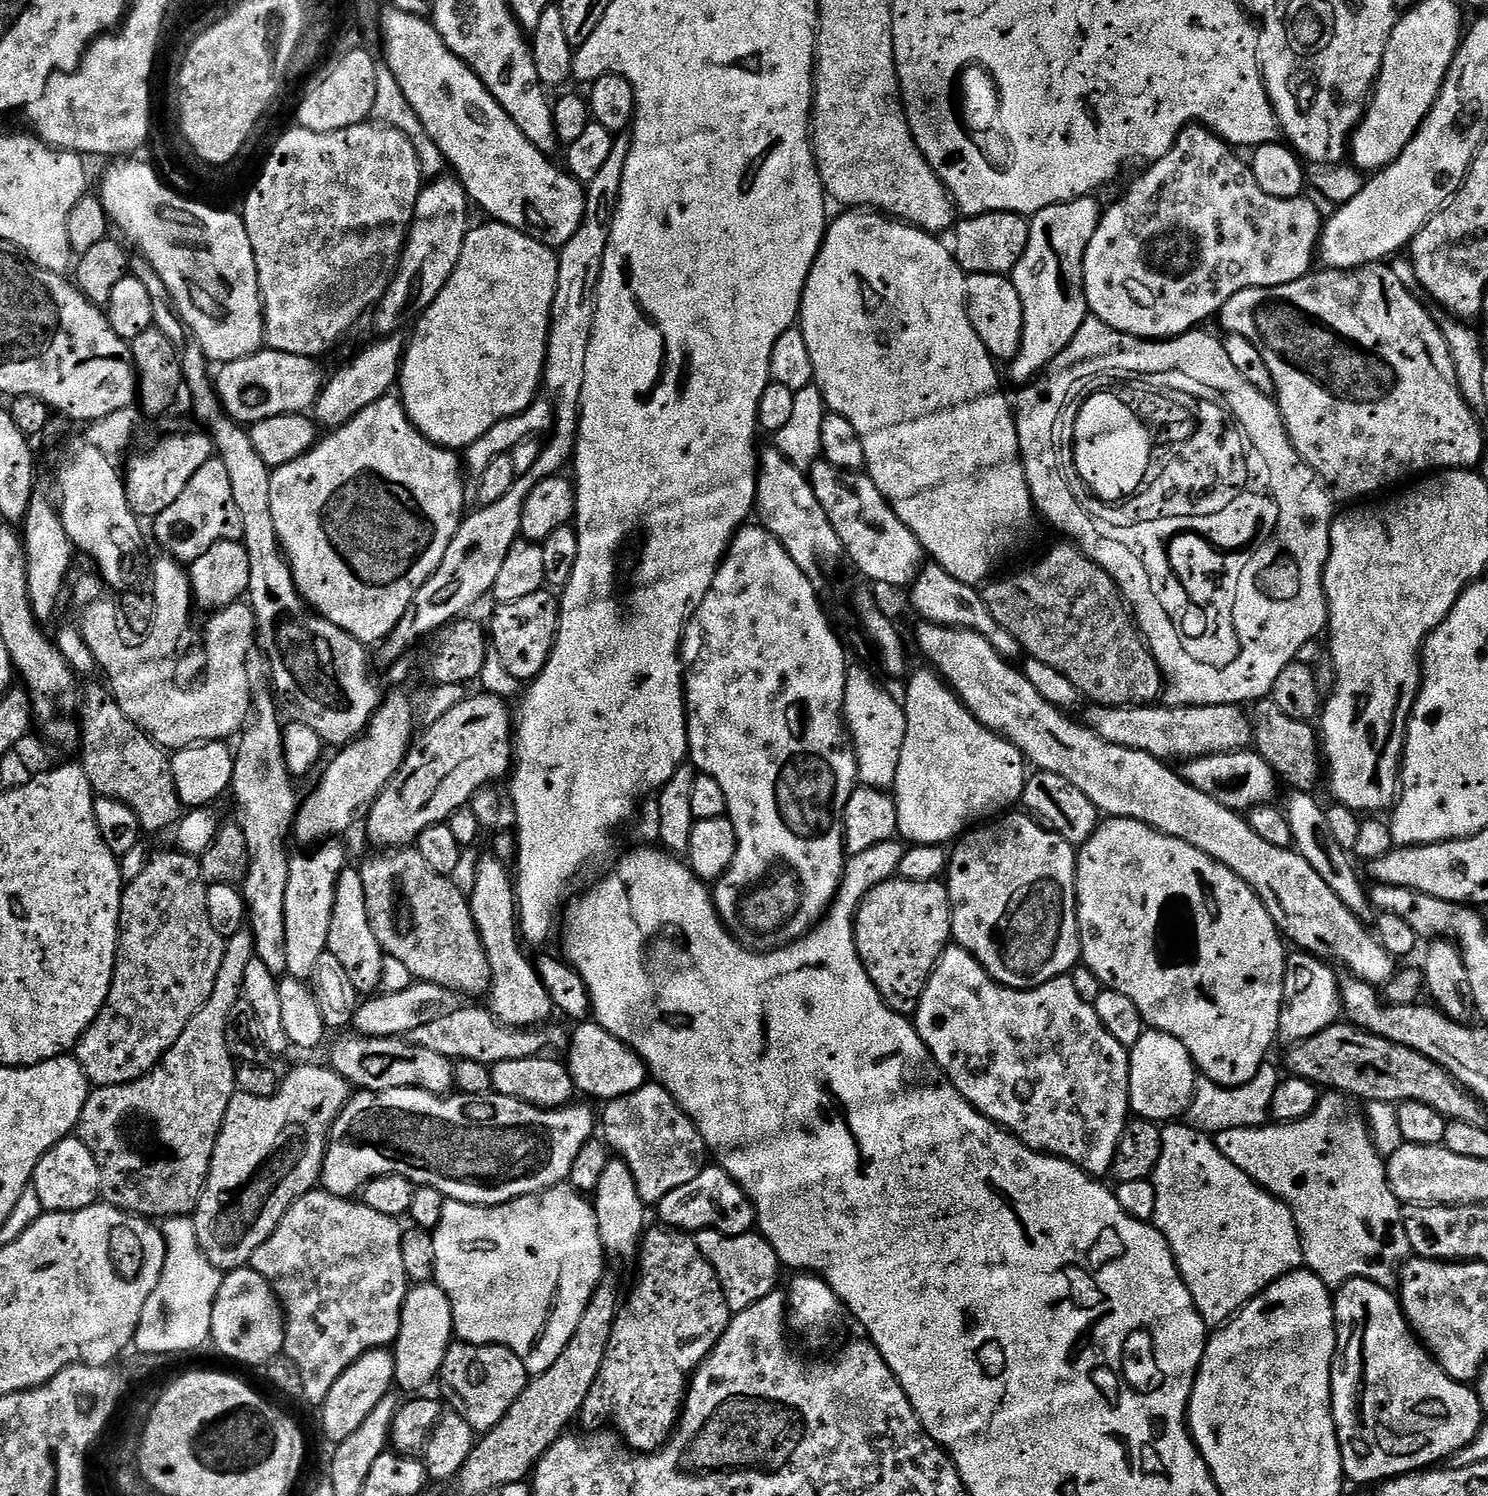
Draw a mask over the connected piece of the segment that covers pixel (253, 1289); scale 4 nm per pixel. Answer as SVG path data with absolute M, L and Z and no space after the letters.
M245 1266L227 1273L221 1282L216 1301L213 1306L211 1343L216 1343L216 1348L228 1360L237 1360L240 1364L267 1365L284 1352L284 1337L286 1335L286 1321L279 1300L276 1299L276 1291L272 1283L262 1274L258 1274Z

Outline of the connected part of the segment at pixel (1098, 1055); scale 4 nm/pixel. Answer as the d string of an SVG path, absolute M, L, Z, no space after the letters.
M949 946L940 955L943 960L948 960L944 964L944 972L936 973L936 980L929 978L924 986L924 993L916 1002L914 1013L914 1030L920 1036L928 1055L936 1061L937 1068L943 1075L948 1077L948 1081L954 1085L970 1101L980 1113L993 1124L999 1124L1001 1128L1015 1134L1023 1143L1027 1144L1034 1152L1043 1152L1049 1156L1055 1156L1061 1161L1069 1160L1072 1164L1077 1164L1081 1173L1093 1178L1104 1178L1112 1171L1114 1162L1114 1150L1118 1146L1118 1138L1122 1138L1122 1130L1130 1119L1130 1109L1128 1095L1130 1094L1130 1062L1129 1049L1118 1038L1114 1038L1102 1026L1093 1005L1082 1002L1078 998L1078 990L1074 990L1071 975L1055 976L1052 980L1047 980L1044 984L1039 984L1037 988L1031 990L1017 990L1006 988L1003 983L997 982L993 977L985 972L983 966L977 962L967 950L959 946Z

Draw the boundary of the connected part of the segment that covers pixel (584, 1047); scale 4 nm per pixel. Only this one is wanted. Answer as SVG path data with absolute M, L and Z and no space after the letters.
M594 1020L583 1021L575 1028L569 1037L566 1067L581 1095L584 1093L600 1099L600 1102L607 1102L633 1093L647 1083L647 1064L628 1045L614 1038Z

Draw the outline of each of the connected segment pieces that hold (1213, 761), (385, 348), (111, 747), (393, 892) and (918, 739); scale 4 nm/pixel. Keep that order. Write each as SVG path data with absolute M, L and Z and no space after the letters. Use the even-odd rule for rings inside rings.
M1243 750L1226 754L1212 754L1200 758L1189 759L1179 767L1179 774L1188 784L1203 793L1217 795L1220 788L1226 788L1233 783L1244 782L1240 786L1228 788L1219 797L1224 806L1239 812L1249 811L1272 802L1278 785L1278 777L1269 763L1255 750Z
M400 334L385 335L377 339L377 344L369 346L360 353L341 372L336 373L332 381L325 383L320 390L320 397L310 409L310 416L321 429L335 430L348 424L366 406L381 400L393 391L400 374L400 362L404 358L405 337Z
M92 684L84 692L84 722L82 721L82 749L84 748L84 776L87 787L97 797L120 801L148 832L164 832L180 820L176 806L181 802L171 776L169 753L124 716L113 699L111 691L103 684Z
M402 847L399 850L388 850L384 856L376 856L365 864L359 865L362 882L366 886L366 898L370 910L370 922L374 926L374 934L389 957L392 956L413 976L416 982L437 984L447 990L457 988L468 996L482 997L491 986L491 966L487 960L483 940L474 914L469 904L469 897L454 886L451 878L438 874L426 866L426 858L415 847ZM444 956L452 963L452 968L444 969Z
M927 670L928 672L916 672L911 673L910 679L912 681L908 684L908 693L902 696L902 707L904 710L904 716L907 718L906 722L906 738L904 739L904 745L902 746L902 754L898 758L898 774L896 775L896 783L894 785L894 799L896 802L896 831L909 845L915 846L918 844L938 844L941 846L948 846L953 843L957 838L964 835L973 826L979 825L980 814L987 814L989 818L995 817L997 814L1003 813L1004 808L1011 806L1015 800L1019 801L1023 797L1026 791L1026 771L1024 772L1024 766L1026 767L1026 759L1023 753L1019 751L1012 744L1011 740L1007 740L1004 736L993 732L991 729L984 727L972 716L965 705L961 703L960 698L941 680L941 677L937 675L935 671ZM954 782L956 782L956 788L960 790L960 786L964 790L970 788L970 796L980 796L980 808L976 810L968 810L968 814L958 814L954 812Z

